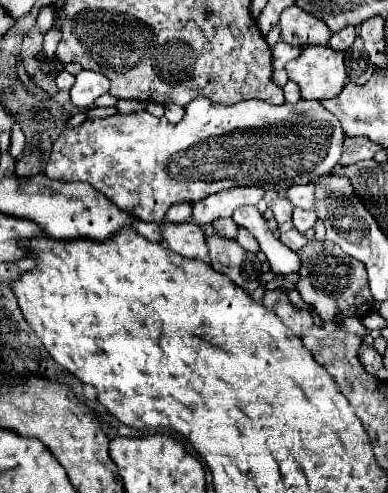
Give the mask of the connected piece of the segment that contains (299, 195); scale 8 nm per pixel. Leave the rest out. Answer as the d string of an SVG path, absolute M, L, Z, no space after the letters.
M312 183L310 185L296 185L286 191L286 197L288 197L288 201L292 201L292 205L314 211L314 191L316 191L316 187Z

